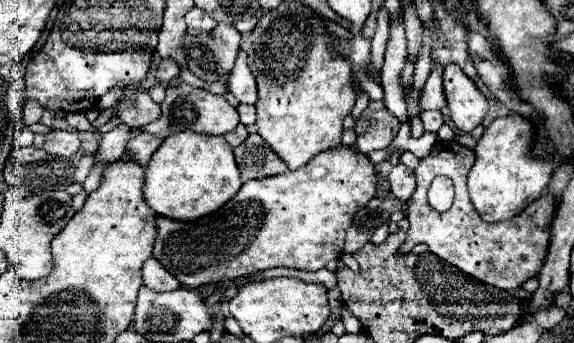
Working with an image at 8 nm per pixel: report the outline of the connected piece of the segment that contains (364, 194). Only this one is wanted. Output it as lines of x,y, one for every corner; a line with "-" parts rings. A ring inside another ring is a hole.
335,147
297,171
247,181
219,211
197,221
173,221
157,215
153,257
187,289
251,275
269,267
303,271
323,269
343,253
345,229
353,215
377,193
377,179
367,155

